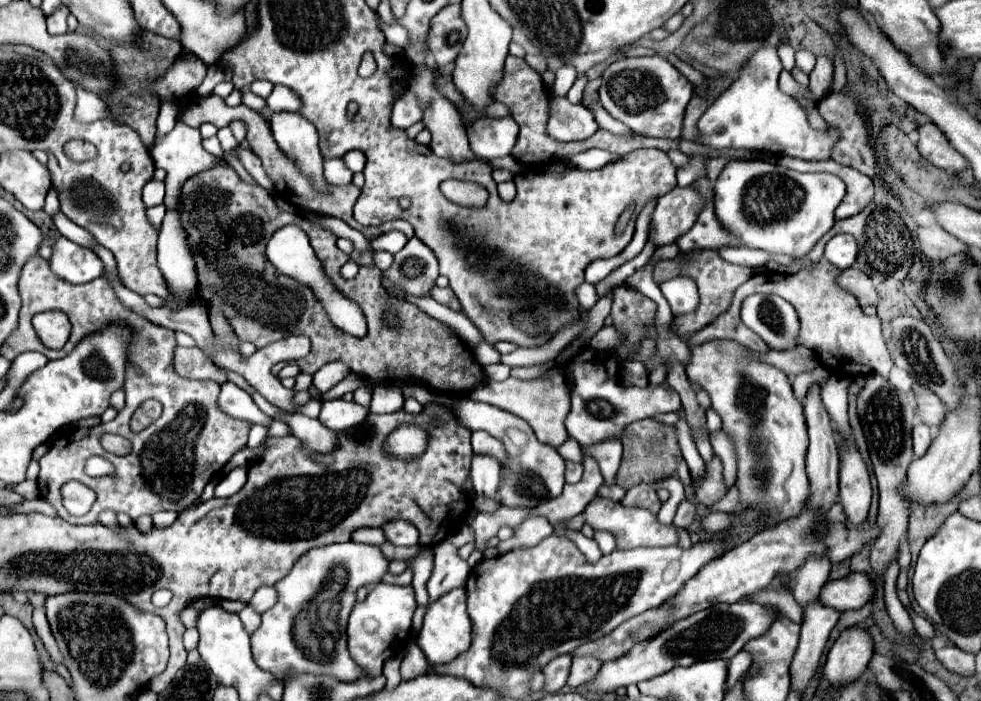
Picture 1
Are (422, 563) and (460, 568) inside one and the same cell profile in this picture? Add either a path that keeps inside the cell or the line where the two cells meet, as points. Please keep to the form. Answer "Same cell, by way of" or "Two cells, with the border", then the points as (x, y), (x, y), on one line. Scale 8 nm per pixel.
Two cells, with the border (429, 602), (427, 584), (429, 581), (429, 576), (432, 576), (433, 571), (433, 548)

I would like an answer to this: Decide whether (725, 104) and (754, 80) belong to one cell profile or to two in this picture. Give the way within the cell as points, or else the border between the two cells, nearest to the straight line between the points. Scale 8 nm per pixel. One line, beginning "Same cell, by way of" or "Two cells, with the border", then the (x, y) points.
Same cell, by way of (741, 93)

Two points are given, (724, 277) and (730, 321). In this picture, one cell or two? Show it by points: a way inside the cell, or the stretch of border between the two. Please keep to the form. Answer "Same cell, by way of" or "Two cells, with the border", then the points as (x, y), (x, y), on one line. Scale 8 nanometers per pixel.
Two cells, with the border (704, 328), (712, 323), (712, 321), (715, 321), (721, 314), (724, 314), (724, 311), (728, 310), (728, 307), (732, 304), (736, 289), (752, 277)

